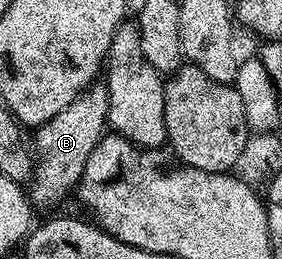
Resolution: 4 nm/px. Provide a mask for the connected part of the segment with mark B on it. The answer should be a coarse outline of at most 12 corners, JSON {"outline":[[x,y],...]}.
{"outline":[[93,83],[33,133],[29,200],[62,203],[108,128]]}

